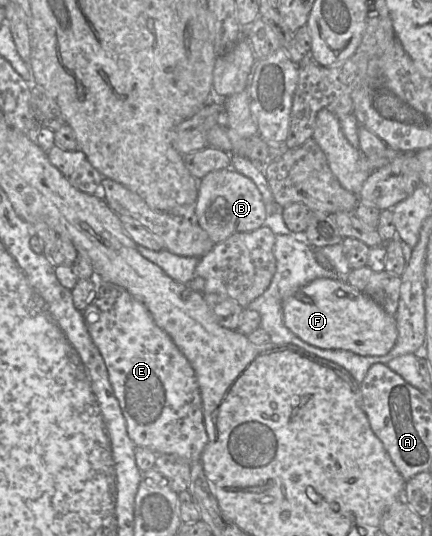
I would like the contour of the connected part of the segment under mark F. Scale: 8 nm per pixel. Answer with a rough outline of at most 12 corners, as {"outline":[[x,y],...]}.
{"outline":[[340,279],[283,301],[289,330],[322,349],[383,356],[395,317]]}

